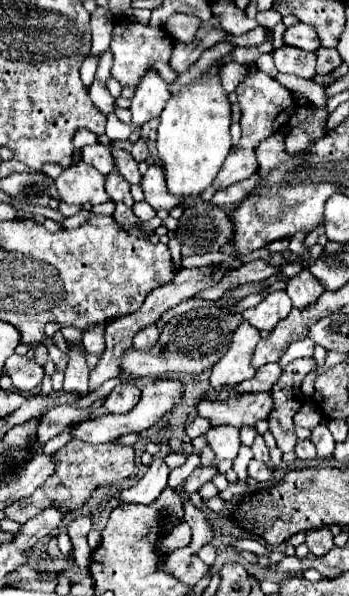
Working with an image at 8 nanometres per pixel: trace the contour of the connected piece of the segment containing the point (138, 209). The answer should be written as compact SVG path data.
M145 200L143 202L135 202L133 204L133 212L135 212L135 216L139 220L151 220L151 218L155 218L155 210Z

